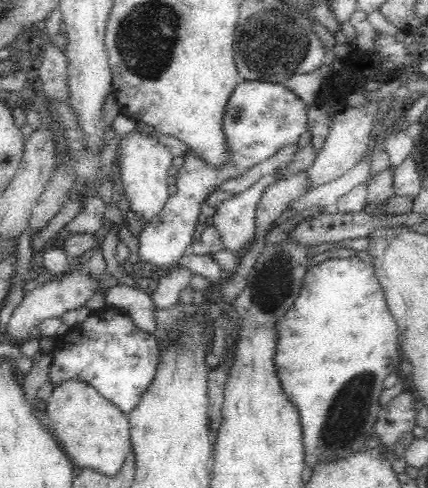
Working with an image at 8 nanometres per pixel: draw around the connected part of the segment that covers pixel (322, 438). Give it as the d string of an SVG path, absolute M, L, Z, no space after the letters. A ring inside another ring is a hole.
M352 256L350 258L328 258L308 268L304 278L302 278L302 288L300 288L298 298L294 300L292 308L286 310L286 314L276 320L276 333L278 333L278 338L276 338L276 348L274 348L274 356L272 358L274 359L274 367L276 367L276 375L280 379L280 387L284 389L288 401L292 401L298 407L298 417L300 417L300 426L302 427L305 464L314 470L314 466L320 464L320 462L344 460L350 454L356 454L356 452L365 450L366 438L374 436L374 425L383 407L380 398L385 389L384 379L390 372L398 370L401 360L400 350L398 350L399 332L397 322L389 311L384 289L380 286L373 265L364 256Z

